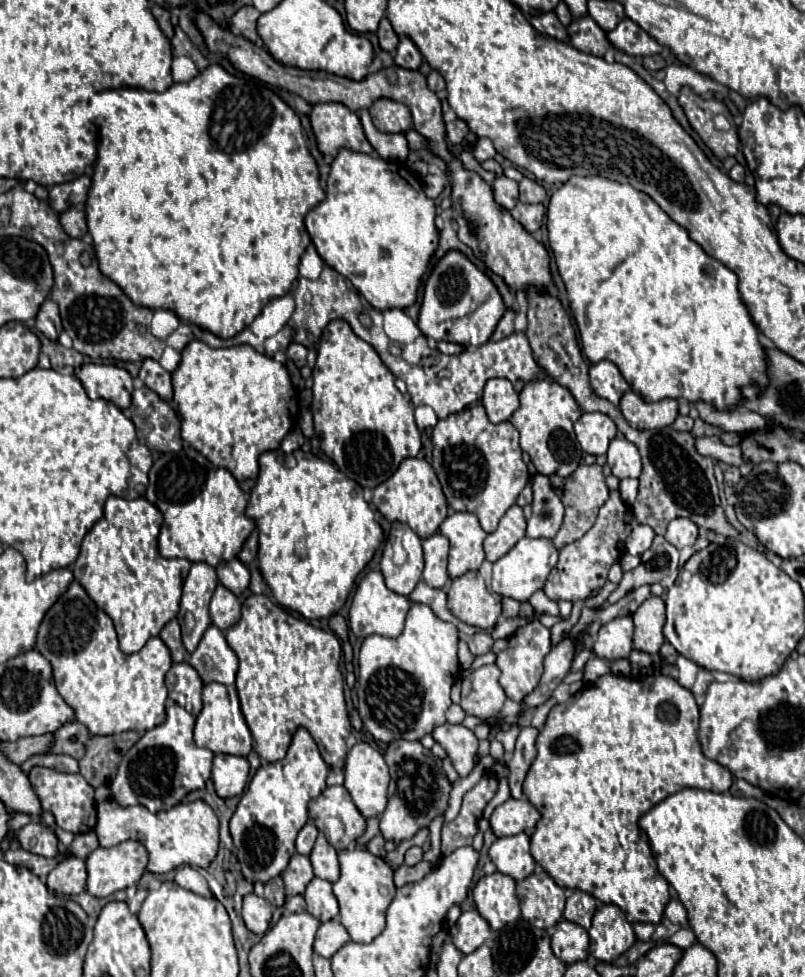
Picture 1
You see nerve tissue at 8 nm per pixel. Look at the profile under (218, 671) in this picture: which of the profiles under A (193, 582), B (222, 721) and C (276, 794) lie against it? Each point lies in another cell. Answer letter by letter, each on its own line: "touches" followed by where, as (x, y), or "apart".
A: touches (200, 640)
B: touches (219, 682)
C: apart

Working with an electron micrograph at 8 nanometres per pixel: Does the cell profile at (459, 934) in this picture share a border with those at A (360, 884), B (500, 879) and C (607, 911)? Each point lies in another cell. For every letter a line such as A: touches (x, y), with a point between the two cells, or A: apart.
A: apart
B: touches (483, 917)
C: apart

